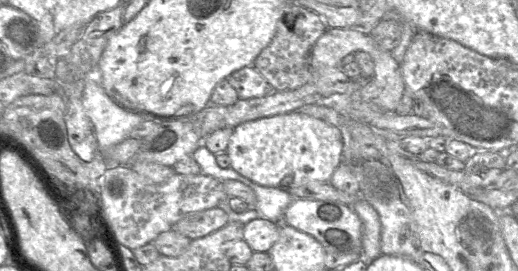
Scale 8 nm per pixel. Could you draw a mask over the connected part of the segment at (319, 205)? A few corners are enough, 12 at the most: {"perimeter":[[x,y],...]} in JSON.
{"perimeter":[[294,199],[282,222],[327,254],[362,251],[362,222],[349,205]]}

